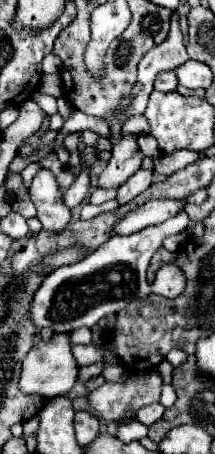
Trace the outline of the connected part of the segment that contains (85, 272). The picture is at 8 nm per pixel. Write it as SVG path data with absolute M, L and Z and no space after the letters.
M180 211L170 221L146 227L130 237L110 237L102 247L86 255L82 261L52 271L34 295L30 319L36 323L36 327L50 327L56 333L70 333L78 327L94 327L102 317L142 301L152 293L146 281L150 257L162 247L164 237L184 231L186 225L188 215L186 211Z

